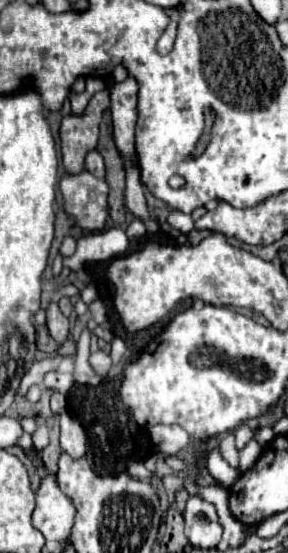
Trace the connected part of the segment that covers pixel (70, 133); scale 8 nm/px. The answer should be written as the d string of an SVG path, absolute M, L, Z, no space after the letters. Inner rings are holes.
M109 88L97 92L83 116L65 116L59 128L63 166L69 174L79 174L85 170L87 152L95 150L99 136L99 120L105 108L109 108Z

